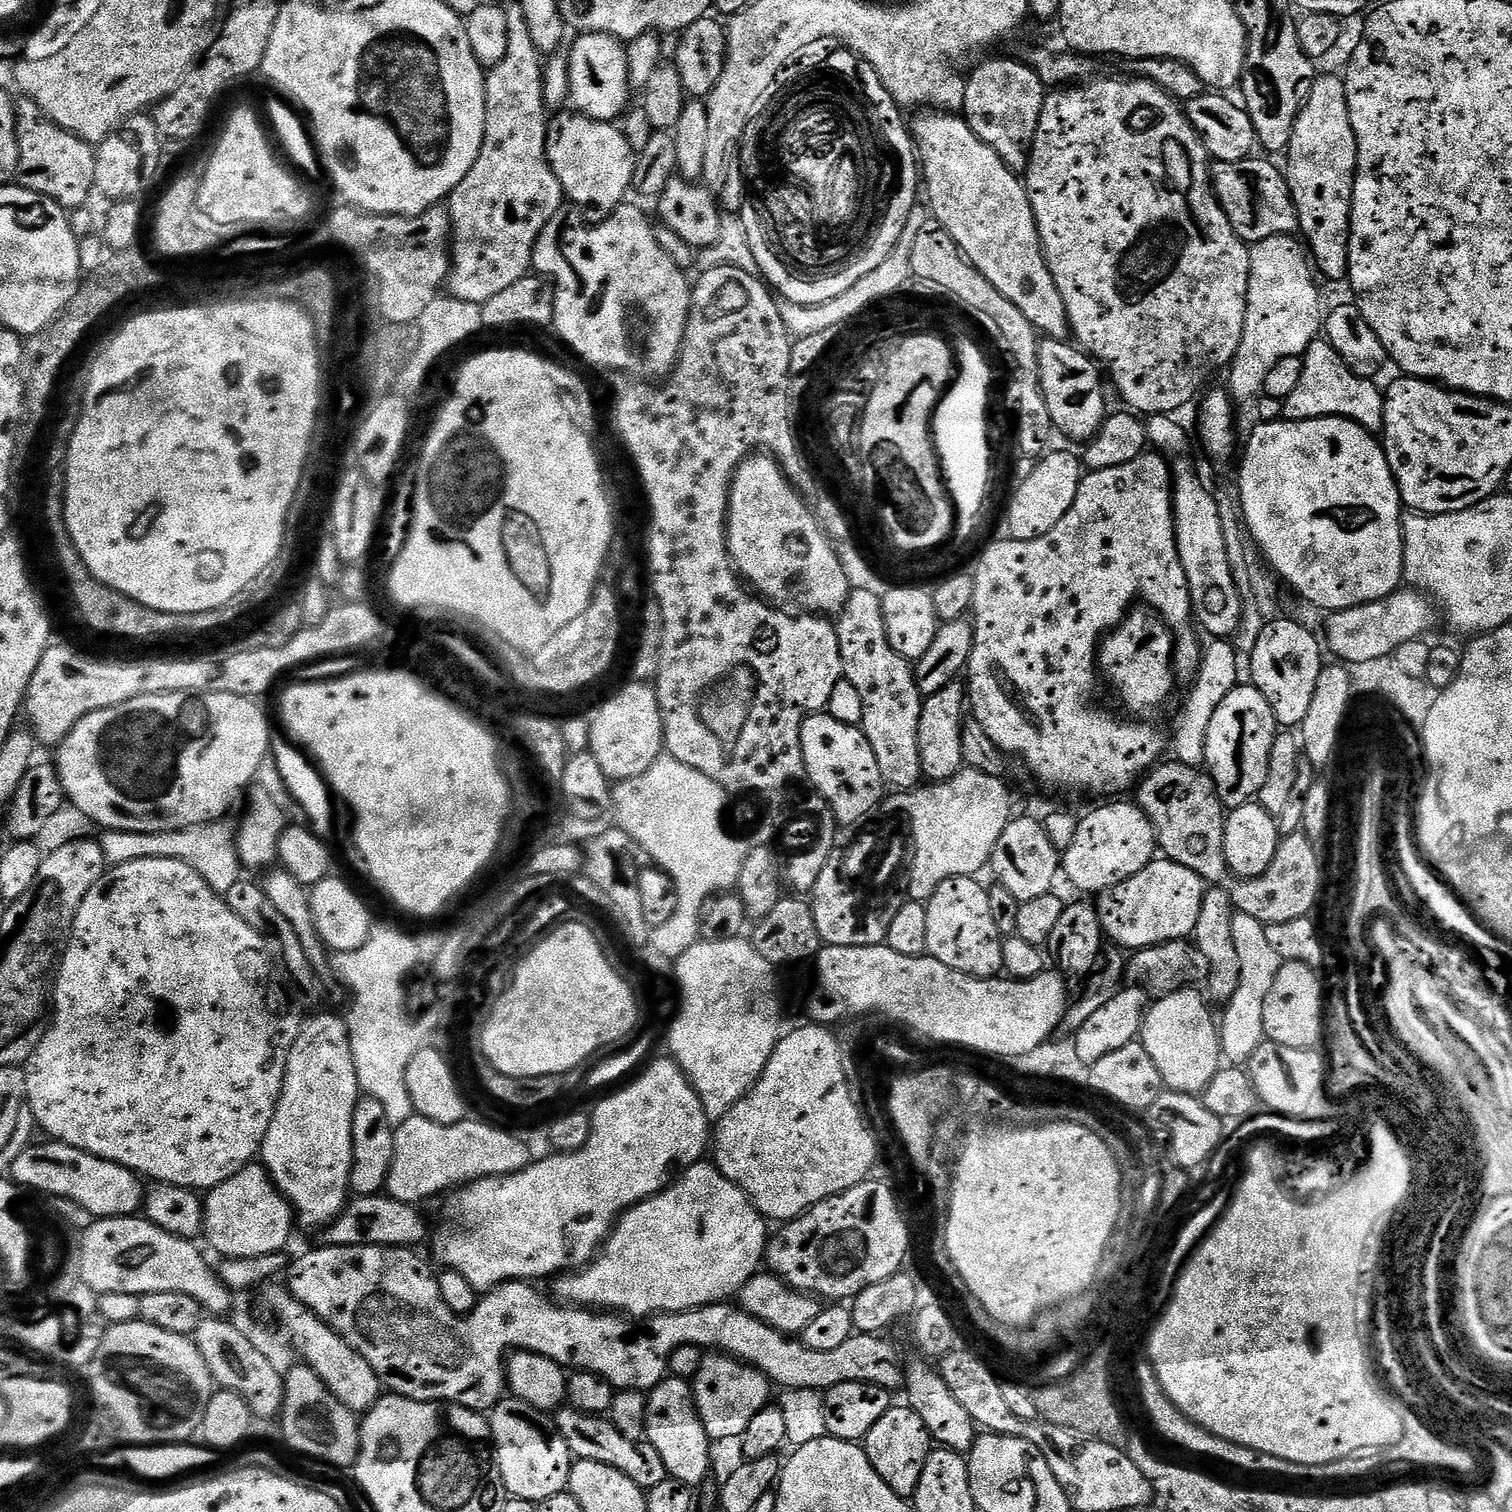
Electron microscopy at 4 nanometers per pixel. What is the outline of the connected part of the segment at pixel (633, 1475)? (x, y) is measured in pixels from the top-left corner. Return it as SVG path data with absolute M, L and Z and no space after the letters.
M561 1406L555 1409L554 1423L558 1434L566 1438L566 1446L570 1446L573 1457L576 1460L593 1460L602 1462L602 1466L614 1466L614 1470L622 1470L626 1478L638 1482L638 1486L645 1490L660 1485L662 1481L669 1479L666 1465L662 1463L662 1457L647 1439L631 1440L625 1438L618 1430L614 1430L612 1421L603 1415L591 1416L580 1412L571 1406Z

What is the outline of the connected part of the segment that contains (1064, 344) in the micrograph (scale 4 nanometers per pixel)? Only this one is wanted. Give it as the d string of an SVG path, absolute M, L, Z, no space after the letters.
M1044 338L1038 346L1040 389L1050 410L1053 429L1068 440L1093 440L1104 424L1104 384L1101 369L1087 352L1068 340Z

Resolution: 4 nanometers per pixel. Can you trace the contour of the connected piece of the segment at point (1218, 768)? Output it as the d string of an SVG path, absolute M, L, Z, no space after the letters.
M1237 686L1214 711L1206 733L1204 763L1225 809L1253 803L1259 797L1262 782L1266 782L1270 750L1277 734L1278 725L1272 703L1257 688Z

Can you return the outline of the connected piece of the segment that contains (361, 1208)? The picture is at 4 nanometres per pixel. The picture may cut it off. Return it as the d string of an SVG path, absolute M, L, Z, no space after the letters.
M387 1194L356 1196L319 1233L319 1243L326 1248L334 1246L382 1246L383 1248L415 1249L429 1239L430 1228L421 1209L415 1204L398 1202Z

